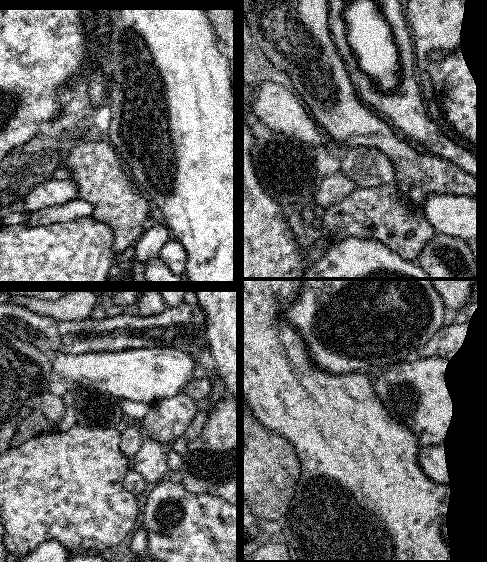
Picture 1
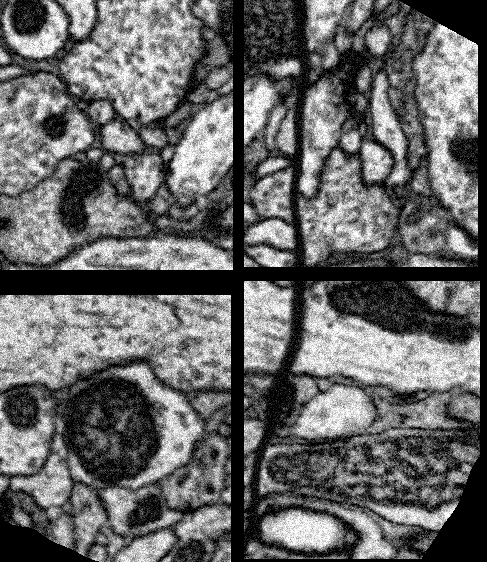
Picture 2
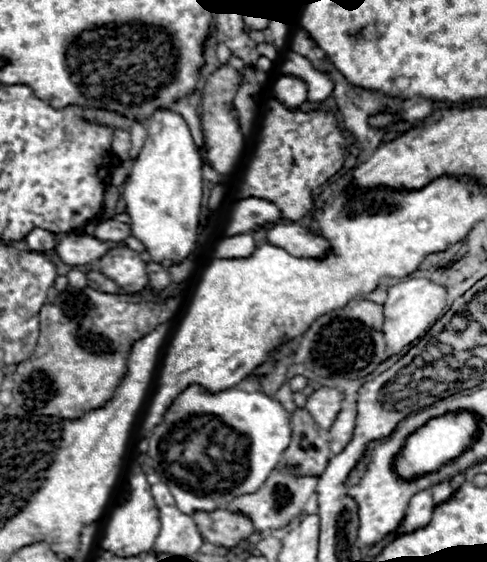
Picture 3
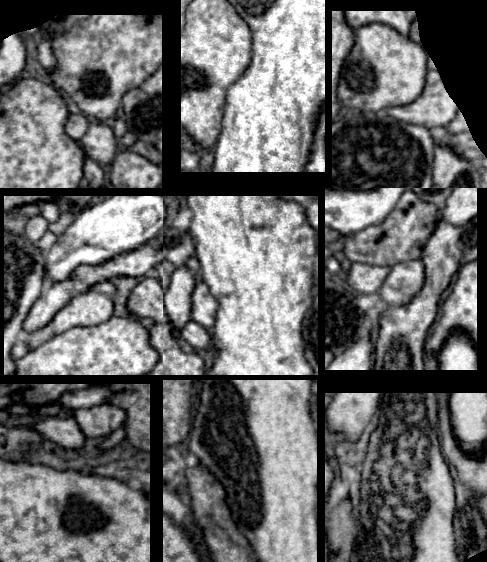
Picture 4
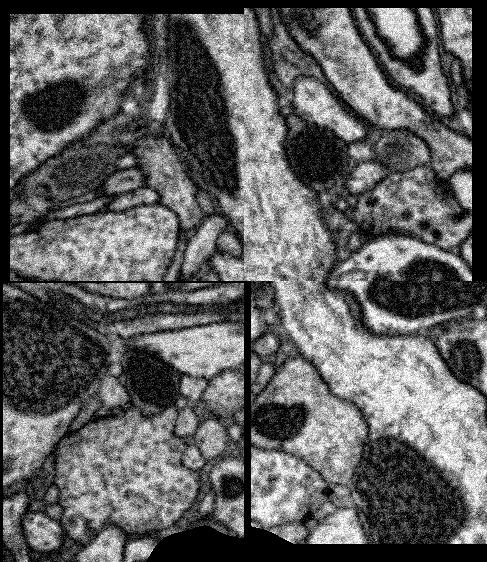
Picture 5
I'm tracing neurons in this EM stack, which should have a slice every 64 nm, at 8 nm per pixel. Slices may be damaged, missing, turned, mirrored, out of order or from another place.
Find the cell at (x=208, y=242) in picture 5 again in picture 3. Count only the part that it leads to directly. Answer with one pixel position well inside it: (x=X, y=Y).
(x=300, y=243)

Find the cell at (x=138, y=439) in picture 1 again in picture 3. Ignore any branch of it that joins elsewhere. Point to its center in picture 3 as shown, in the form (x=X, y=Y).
(x=112, y=232)

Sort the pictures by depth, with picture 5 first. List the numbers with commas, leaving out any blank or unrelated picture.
5, 1, 4, 2, 3

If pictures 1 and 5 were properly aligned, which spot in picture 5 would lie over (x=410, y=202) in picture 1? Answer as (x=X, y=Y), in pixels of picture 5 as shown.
(x=444, y=187)

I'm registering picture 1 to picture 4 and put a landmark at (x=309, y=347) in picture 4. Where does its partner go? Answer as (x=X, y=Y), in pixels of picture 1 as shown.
(x=256, y=164)

